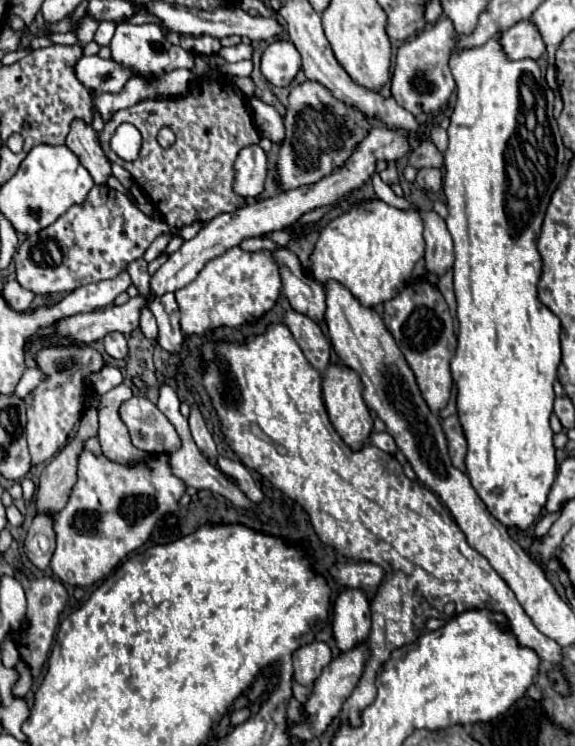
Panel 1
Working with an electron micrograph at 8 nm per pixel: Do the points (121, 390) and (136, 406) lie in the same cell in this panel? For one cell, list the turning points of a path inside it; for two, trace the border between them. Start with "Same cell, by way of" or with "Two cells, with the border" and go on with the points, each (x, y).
Two cells, with the border (134, 395), (120, 406), (119, 413), (121, 421), (125, 422), (129, 430), (133, 445), (149, 455)

